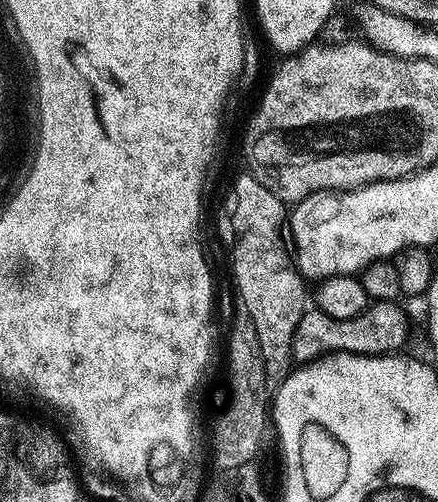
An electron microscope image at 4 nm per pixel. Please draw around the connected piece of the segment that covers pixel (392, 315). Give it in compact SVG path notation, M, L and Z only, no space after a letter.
M377 301L368 304L361 315L353 319L333 319L319 309L308 308L293 331L292 358L306 363L329 353L362 353L364 357L381 357L394 354L407 341L407 313L402 304L393 301Z

